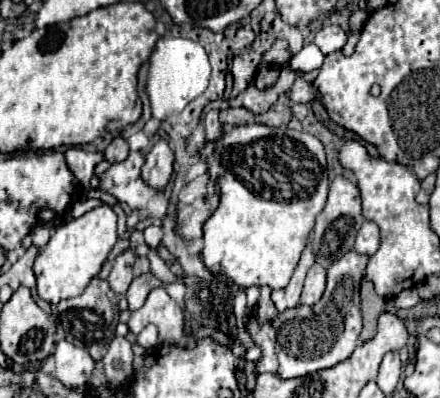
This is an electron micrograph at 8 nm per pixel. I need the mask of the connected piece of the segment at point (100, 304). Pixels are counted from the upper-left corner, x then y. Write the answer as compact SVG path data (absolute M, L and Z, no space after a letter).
M95 277L83 295L79 297L71 297L71 299L63 299L57 305L59 311L59 325L65 331L65 339L75 343L75 345L83 345L89 349L91 357L95 361L101 361L109 349L109 341L115 337L115 327L117 327L117 317L111 305L111 299L107 297L107 289L109 283L101 277Z

